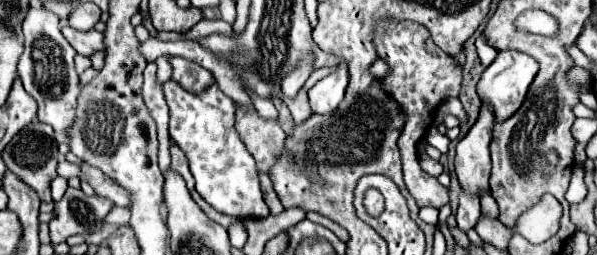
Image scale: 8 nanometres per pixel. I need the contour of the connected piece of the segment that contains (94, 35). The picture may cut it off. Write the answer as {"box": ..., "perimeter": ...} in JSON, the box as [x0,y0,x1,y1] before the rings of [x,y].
{"box":[63,26,103,56],"perimeter":[[[65,26],[63,36],[75,48],[75,52],[83,54],[83,56],[91,56],[93,52],[99,52],[103,48],[103,34],[97,32],[97,30],[79,32],[79,30],[73,30],[73,28]]]}

